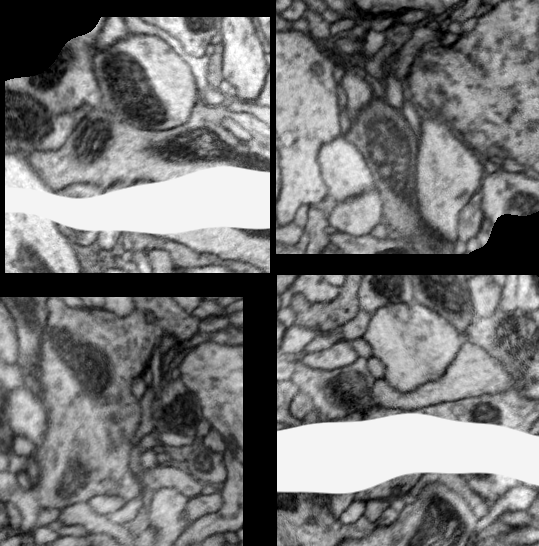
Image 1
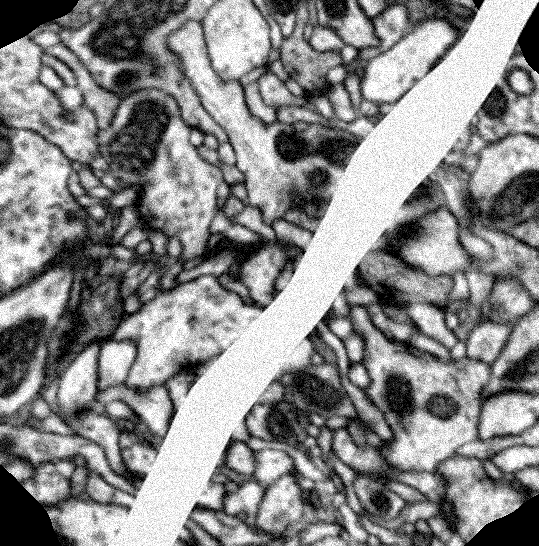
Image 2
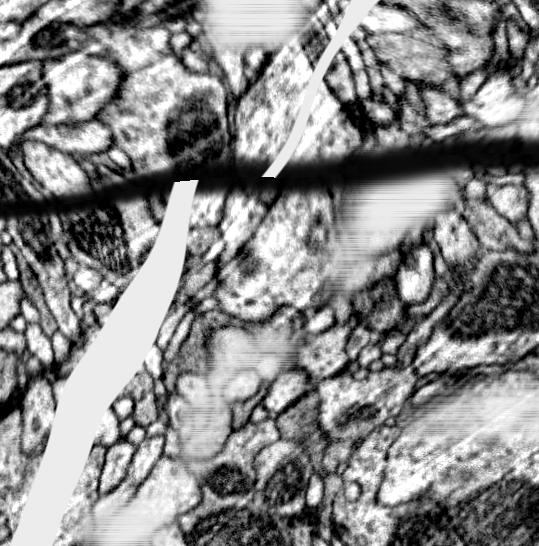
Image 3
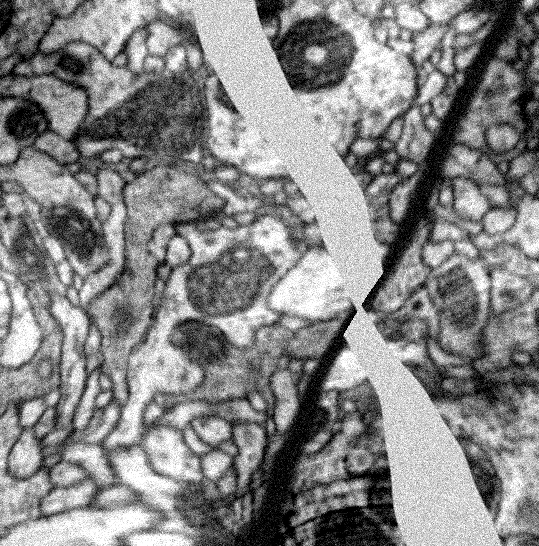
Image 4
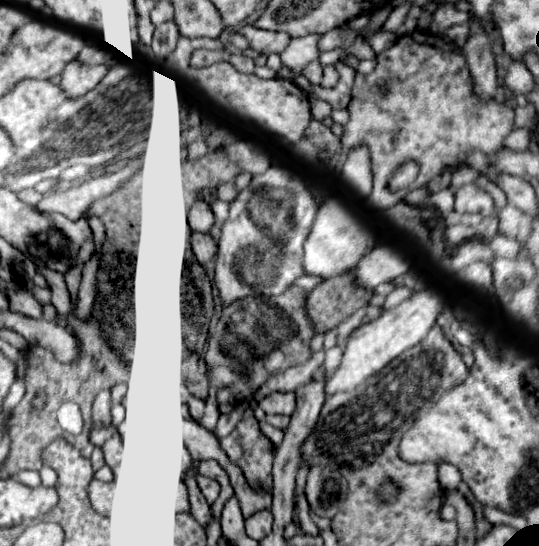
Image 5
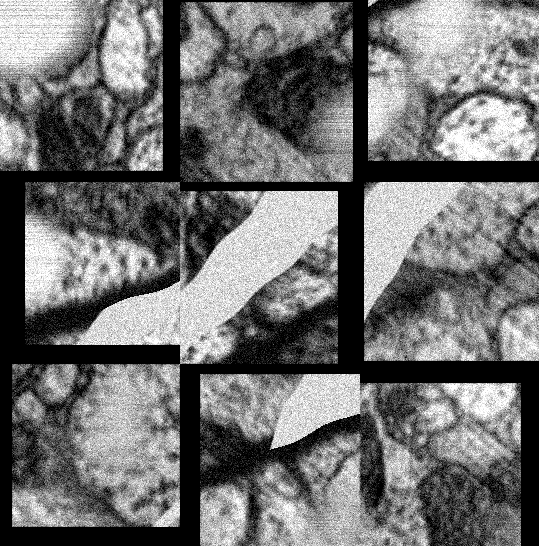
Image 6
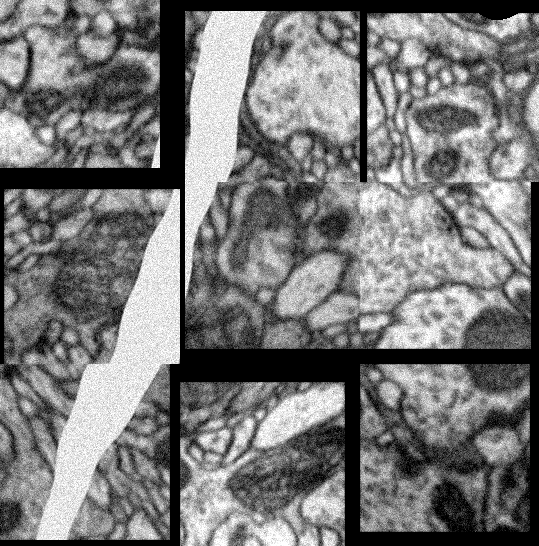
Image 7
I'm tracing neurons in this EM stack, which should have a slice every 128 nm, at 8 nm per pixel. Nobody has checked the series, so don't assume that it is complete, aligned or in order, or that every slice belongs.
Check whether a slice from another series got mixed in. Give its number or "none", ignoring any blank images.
6

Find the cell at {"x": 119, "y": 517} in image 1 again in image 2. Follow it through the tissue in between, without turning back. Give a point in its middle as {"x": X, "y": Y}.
{"x": 353, "y": 530}

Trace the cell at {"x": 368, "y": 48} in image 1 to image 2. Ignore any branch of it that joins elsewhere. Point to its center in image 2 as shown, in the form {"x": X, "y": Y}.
{"x": 137, "y": 234}

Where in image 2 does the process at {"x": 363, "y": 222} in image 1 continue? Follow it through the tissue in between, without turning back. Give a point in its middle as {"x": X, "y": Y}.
{"x": 78, "y": 384}

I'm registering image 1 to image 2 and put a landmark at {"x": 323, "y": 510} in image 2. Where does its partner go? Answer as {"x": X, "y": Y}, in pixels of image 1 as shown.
{"x": 125, "y": 527}

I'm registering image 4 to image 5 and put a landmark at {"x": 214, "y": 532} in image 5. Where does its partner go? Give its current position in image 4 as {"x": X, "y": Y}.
{"x": 54, "y": 520}

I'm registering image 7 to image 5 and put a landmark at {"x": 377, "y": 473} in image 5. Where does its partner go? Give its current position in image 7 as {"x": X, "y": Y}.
{"x": 279, "y": 520}

